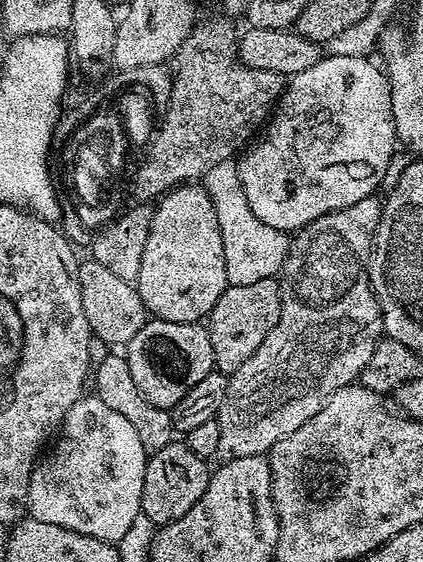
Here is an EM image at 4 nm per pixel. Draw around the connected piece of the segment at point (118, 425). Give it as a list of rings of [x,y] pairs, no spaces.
[[[94,394],[85,395],[69,410],[62,425],[64,437],[53,450],[52,464],[37,462],[32,467],[28,483],[27,515],[38,522],[50,522],[50,526],[62,526],[78,534],[93,536],[99,540],[119,542],[126,530],[130,530],[134,518],[141,516],[142,482],[146,478],[149,453],[142,450],[142,442],[134,426],[122,418],[106,402]]]

